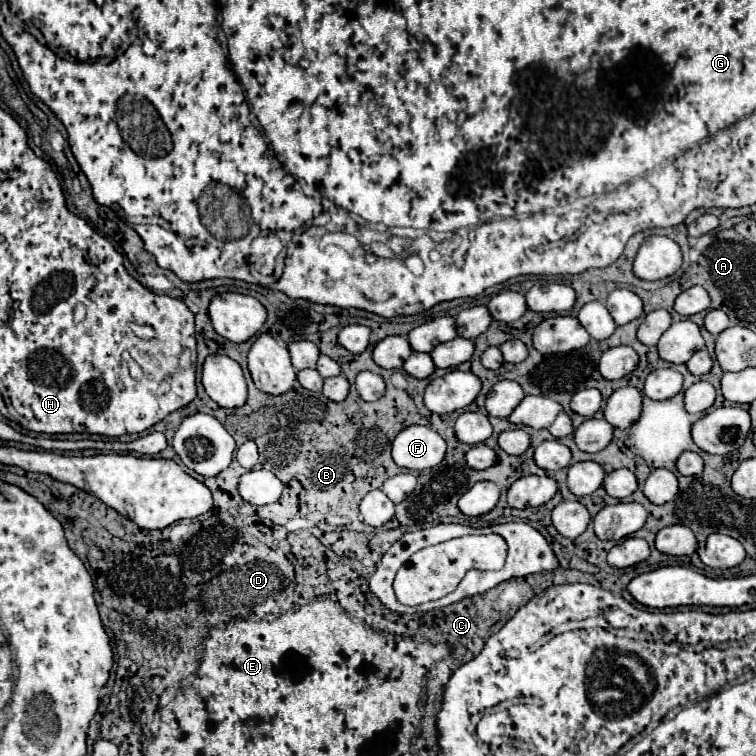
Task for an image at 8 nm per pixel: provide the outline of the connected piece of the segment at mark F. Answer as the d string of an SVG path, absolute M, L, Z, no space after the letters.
M411 425L393 441L393 461L411 471L435 467L445 457L443 437L427 425Z

